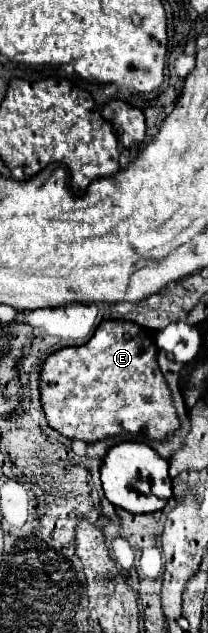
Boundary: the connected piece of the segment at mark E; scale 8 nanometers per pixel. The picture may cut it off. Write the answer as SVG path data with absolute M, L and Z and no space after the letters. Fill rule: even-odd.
M103 320L87 344L53 352L43 364L39 384L47 424L71 440L83 440L91 444L111 436L129 436L137 442L161 442L181 426L173 406L171 390L157 366L157 346L153 334L139 324L125 320Z

